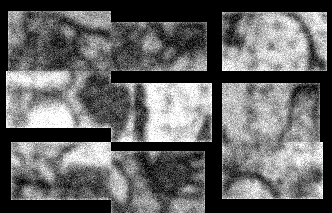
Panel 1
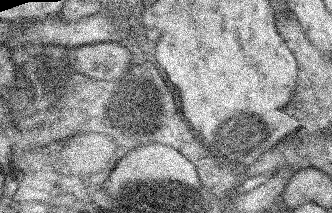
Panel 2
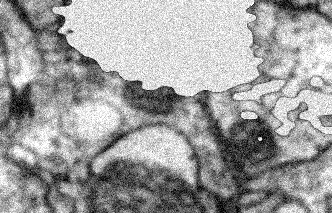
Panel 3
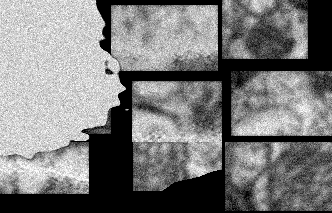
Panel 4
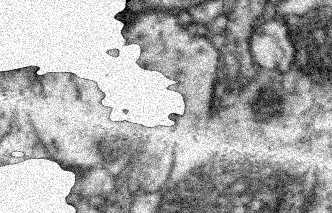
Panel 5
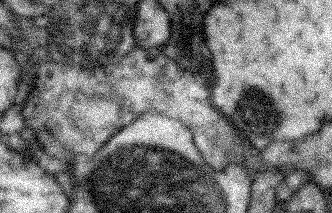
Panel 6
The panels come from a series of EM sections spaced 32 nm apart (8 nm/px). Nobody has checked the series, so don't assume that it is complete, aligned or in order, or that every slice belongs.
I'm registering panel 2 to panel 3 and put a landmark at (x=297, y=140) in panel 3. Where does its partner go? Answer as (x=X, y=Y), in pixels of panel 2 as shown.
(x=261, y=90)

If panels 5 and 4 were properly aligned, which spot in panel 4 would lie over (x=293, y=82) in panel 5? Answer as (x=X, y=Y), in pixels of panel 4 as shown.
(x=283, y=19)

